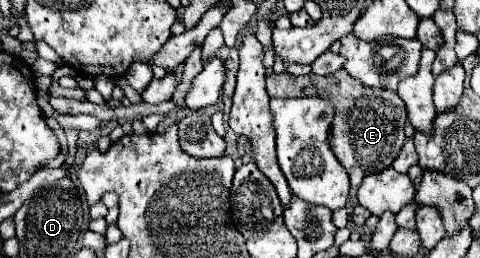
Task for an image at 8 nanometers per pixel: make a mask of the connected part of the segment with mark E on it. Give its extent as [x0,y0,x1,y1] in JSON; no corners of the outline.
[266,69,406,189]

